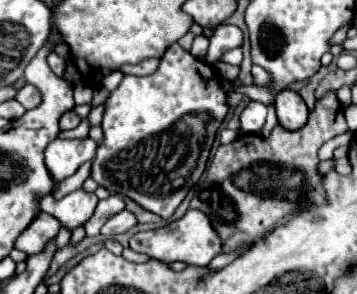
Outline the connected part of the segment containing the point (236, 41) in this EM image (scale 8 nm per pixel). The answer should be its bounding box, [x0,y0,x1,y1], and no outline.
[205,25,243,65]

